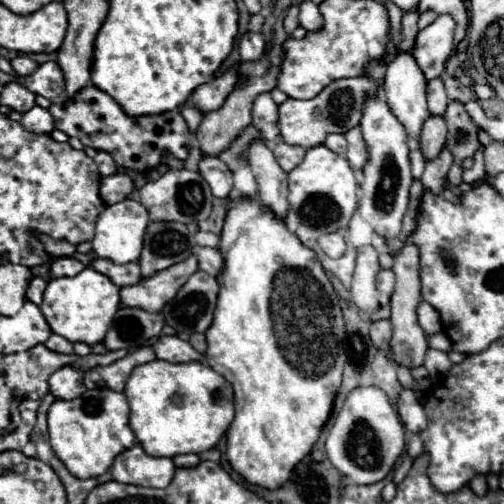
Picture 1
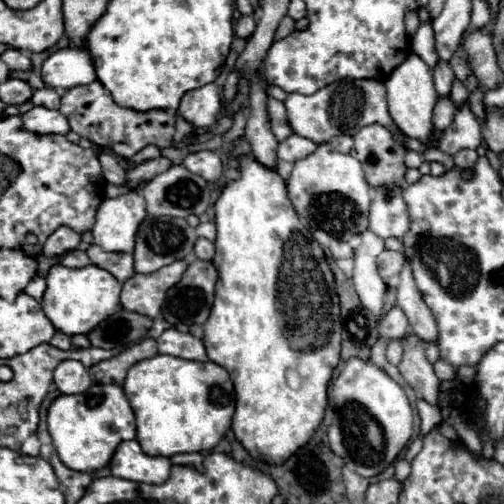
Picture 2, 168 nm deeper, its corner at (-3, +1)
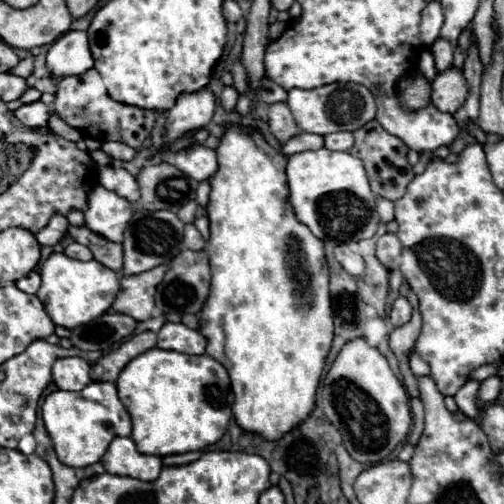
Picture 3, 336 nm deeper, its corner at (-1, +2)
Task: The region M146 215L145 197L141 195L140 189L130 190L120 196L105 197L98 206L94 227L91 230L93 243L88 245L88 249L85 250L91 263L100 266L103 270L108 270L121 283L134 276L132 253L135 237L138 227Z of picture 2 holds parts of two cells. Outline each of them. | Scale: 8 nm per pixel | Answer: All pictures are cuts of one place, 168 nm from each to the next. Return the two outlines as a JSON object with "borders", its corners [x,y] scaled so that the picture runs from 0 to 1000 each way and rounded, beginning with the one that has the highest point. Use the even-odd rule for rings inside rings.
{"borders":[[[[278,375],[208,391],[181,456],[185,482],[206,498],[262,504],[274,450],[290,427],[288,391]]],[[[187,482],[175,486],[169,500],[183,524],[214,536],[234,560],[246,562],[248,556],[266,548],[266,514],[260,502],[206,498]]]]}

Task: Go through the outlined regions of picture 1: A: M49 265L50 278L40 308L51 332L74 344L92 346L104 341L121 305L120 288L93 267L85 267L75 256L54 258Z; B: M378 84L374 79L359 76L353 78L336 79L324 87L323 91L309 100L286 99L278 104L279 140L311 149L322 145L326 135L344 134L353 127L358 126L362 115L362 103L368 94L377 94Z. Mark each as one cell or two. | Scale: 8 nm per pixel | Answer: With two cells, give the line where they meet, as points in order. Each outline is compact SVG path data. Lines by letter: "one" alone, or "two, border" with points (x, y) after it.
A: two, border (85, 268), (73, 276), (50, 278)
B: one

